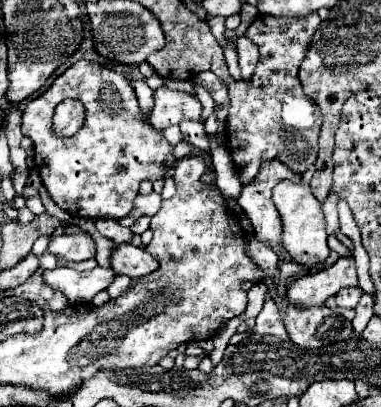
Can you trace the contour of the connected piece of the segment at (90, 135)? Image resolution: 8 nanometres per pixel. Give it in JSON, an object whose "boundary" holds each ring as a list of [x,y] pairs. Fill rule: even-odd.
{"boundary":[[[88,60],[70,66],[42,96],[26,102],[22,134],[34,142],[34,162],[50,198],[80,218],[128,216],[140,182],[164,178],[164,158],[172,150],[160,130],[144,124],[130,82],[110,66]],[[60,98],[76,98],[86,108],[84,126],[70,138],[52,134],[52,112]]]}

